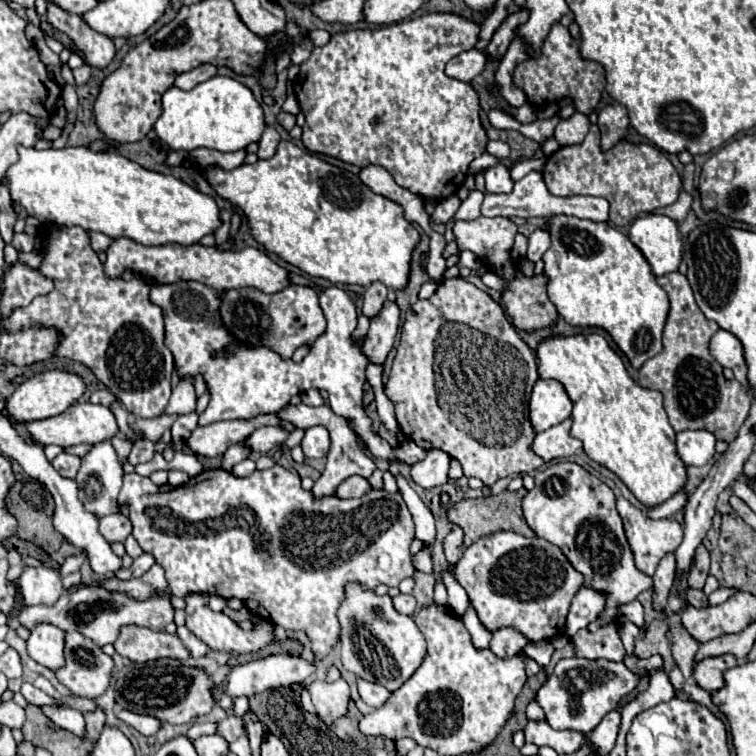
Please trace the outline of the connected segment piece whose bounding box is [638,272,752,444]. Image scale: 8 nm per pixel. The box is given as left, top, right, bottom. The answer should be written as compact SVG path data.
M670 272L658 278L658 284L670 298L670 314L664 326L664 350L646 360L640 368L638 384L650 390L658 390L664 396L664 410L676 432L684 430L708 430L718 440L734 442L740 426L744 424L752 398L736 380L726 380L722 366L712 358L708 350L710 336L718 330L718 324L704 318L698 308L692 288L684 274Z

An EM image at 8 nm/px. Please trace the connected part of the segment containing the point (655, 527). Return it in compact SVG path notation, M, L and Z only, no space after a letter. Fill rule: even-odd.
M622 496L618 498L616 504L618 504L618 512L624 520L626 538L628 538L628 544L632 548L636 568L642 570L648 576L654 576L654 570L656 570L660 558L664 558L664 554L674 552L680 546L680 542L682 542L682 524L676 522L676 520L650 520L638 508L634 508L628 500L624 500Z

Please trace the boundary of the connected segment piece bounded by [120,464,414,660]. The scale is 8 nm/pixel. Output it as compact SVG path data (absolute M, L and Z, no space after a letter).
M272 466L268 470L256 470L254 474L246 476L246 478L238 478L232 472L226 472L222 468L218 470L204 470L198 476L190 478L184 486L174 488L170 492L160 494L158 486L154 486L154 482L146 476L138 476L136 472L132 474L124 474L124 486L120 490L120 504L128 504L130 508L130 520L132 520L132 536L138 540L140 548L148 554L152 554L156 558L156 562L166 570L166 580L168 580L168 588L174 596L188 596L188 594L216 594L222 598L238 598L242 600L242 604L256 616L282 626L284 630L302 630L306 632L308 640L312 642L312 654L314 660L322 660L332 648L334 644L340 640L340 622L336 616L336 610L340 608L340 604L344 602L344 586L350 582L356 582L362 586L362 590L374 590L378 584L386 584L386 586L398 586L400 580L408 578L414 574L412 568L412 554L410 554L410 542L414 538L414 522L402 496L400 494L388 494L384 490L372 490L368 494L364 494L364 498L356 498L356 500L340 500L336 496L326 496L326 498L314 498L312 492L302 490L300 486L300 476L292 470L286 470L282 466Z

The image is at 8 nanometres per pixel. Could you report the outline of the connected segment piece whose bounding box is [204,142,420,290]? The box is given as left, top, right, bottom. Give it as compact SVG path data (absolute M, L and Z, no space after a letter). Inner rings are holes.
M280 142L276 156L270 160L242 164L230 172L208 168L204 174L218 196L230 200L246 214L254 238L268 252L274 252L302 272L330 280L332 284L358 284L368 288L372 282L382 282L392 290L404 290L408 286L410 260L420 242L420 234L412 222L404 218L404 210L398 202L374 194L356 174L324 162L316 154L298 148L294 142Z

